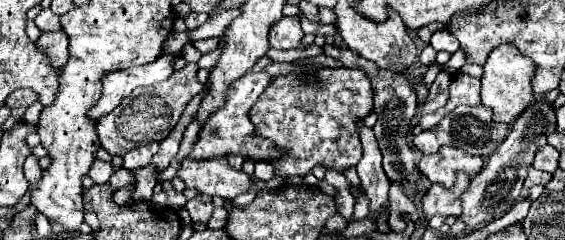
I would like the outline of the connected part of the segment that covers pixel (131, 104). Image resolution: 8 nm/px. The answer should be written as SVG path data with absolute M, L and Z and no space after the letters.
M187 63L181 71L173 71L167 81L139 87L129 97L125 97L121 105L97 121L101 147L105 147L109 155L123 157L129 149L133 149L133 145L143 145L145 141L163 141L177 125L185 105L205 89L205 85L195 79L197 69L197 63Z

